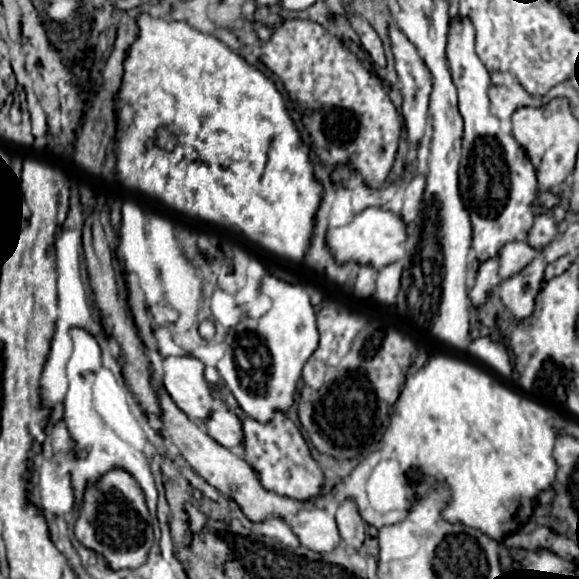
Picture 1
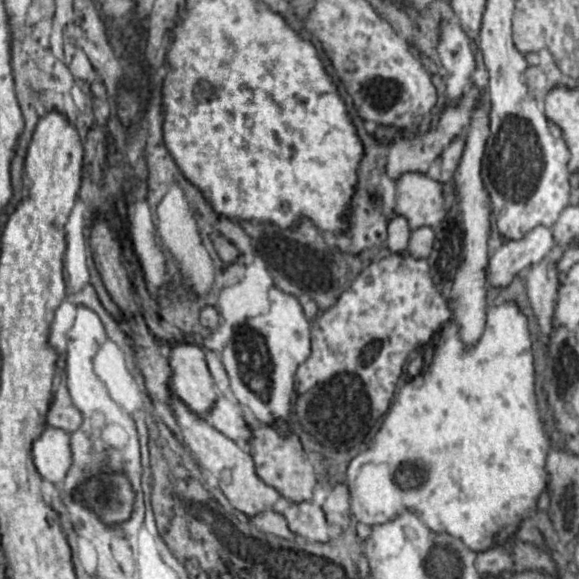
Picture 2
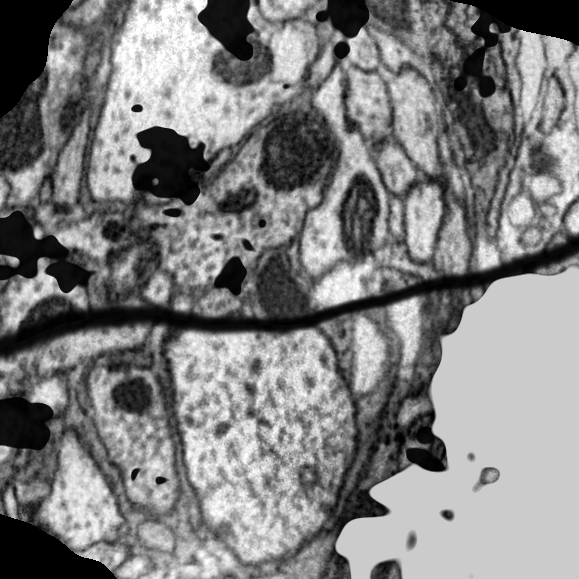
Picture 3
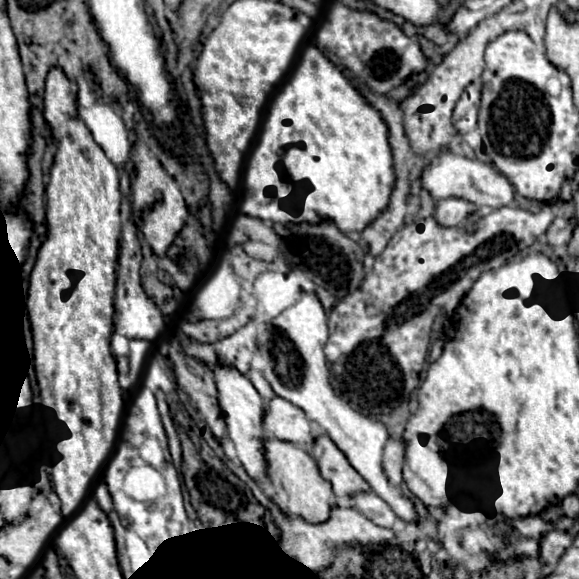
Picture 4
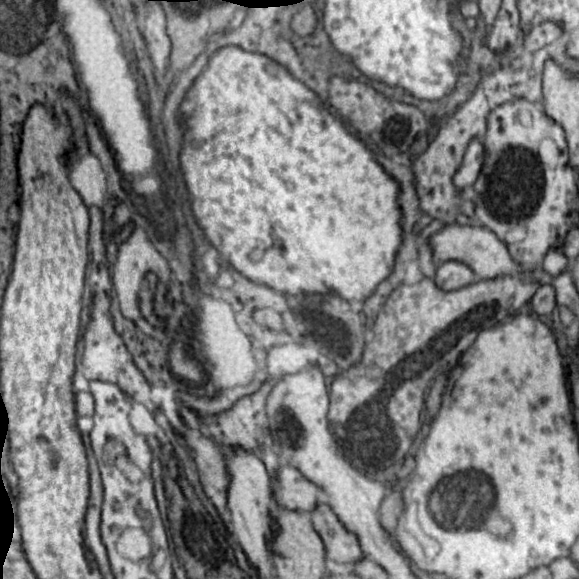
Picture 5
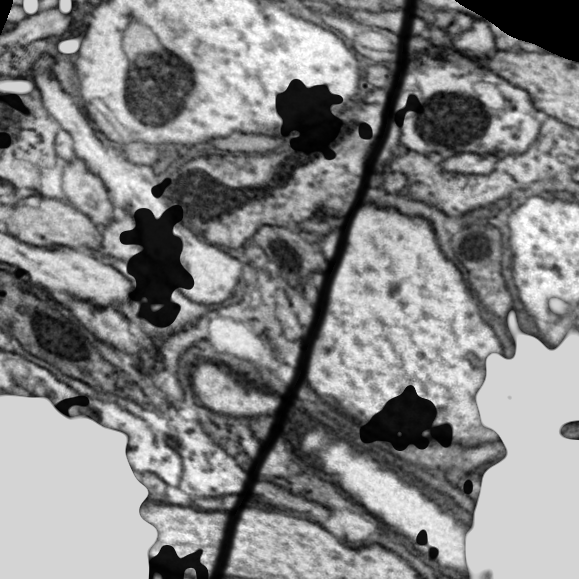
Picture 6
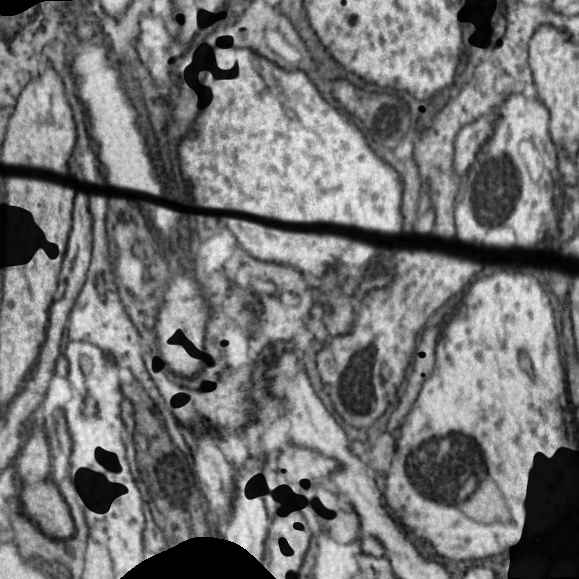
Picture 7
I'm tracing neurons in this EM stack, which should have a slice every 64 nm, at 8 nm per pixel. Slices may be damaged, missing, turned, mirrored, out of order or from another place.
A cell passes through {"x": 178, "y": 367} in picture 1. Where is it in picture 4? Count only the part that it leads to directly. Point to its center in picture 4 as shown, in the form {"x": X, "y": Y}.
{"x": 243, "y": 407}

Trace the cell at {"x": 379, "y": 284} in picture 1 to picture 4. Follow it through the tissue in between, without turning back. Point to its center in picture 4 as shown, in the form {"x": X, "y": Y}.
{"x": 450, "y": 213}

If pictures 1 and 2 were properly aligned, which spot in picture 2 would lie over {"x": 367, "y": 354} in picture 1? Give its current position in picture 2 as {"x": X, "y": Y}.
{"x": 359, "y": 366}

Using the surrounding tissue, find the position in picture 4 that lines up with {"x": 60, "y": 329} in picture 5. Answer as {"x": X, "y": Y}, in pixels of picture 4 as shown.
{"x": 95, "y": 289}

